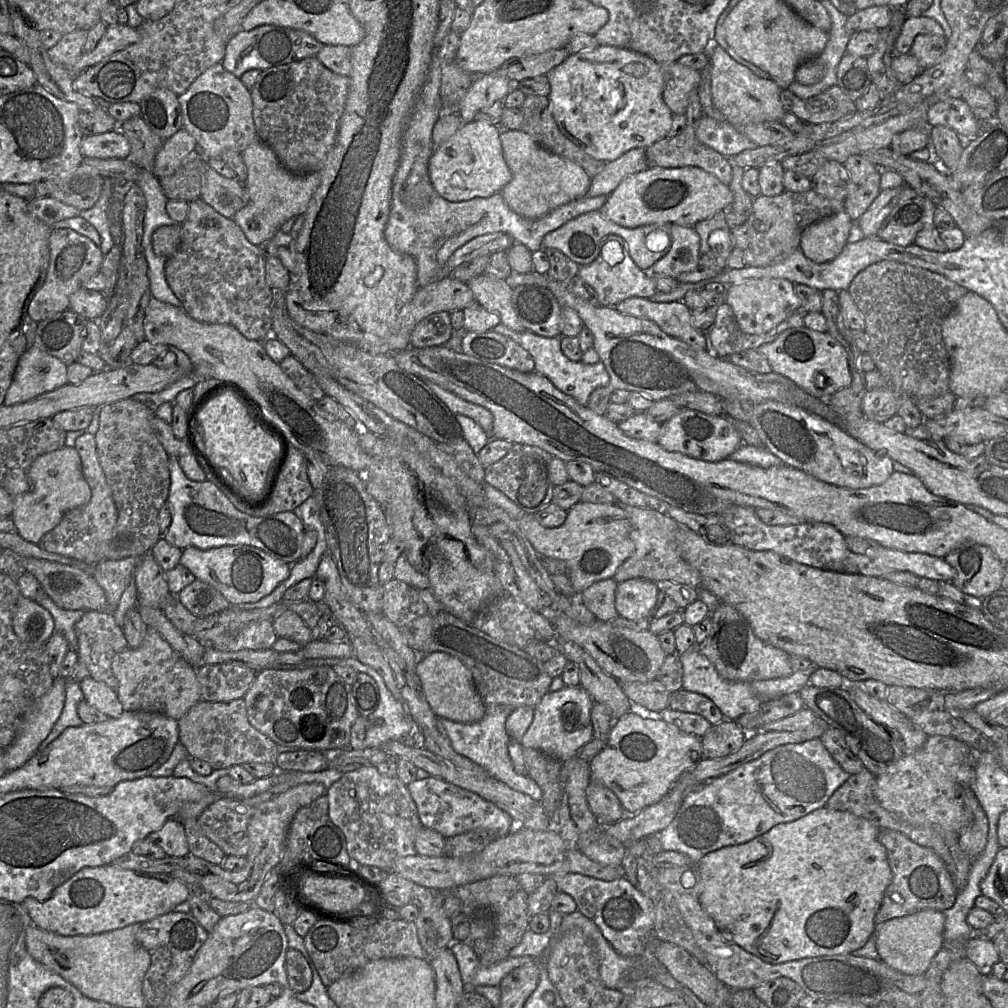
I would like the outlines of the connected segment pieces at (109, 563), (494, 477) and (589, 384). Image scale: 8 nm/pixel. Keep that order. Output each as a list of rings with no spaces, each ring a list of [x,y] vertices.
[[[129,556],[119,560],[104,560],[94,565],[93,577],[105,592],[109,611],[117,608],[139,558],[142,557]]]
[[[513,444],[503,458],[485,469],[485,485],[490,485],[514,502],[526,514],[534,515],[552,502],[554,484],[549,478],[553,455],[537,446]]]
[[[503,324],[497,325],[492,331],[511,338],[527,350],[535,362],[534,372],[547,377],[556,388],[565,394],[572,396],[583,406],[587,406],[589,396],[596,388],[604,387],[609,384],[609,373],[601,361],[585,364],[581,360],[569,360],[563,354],[561,350],[561,338],[564,336],[544,337],[527,330],[515,332]]]

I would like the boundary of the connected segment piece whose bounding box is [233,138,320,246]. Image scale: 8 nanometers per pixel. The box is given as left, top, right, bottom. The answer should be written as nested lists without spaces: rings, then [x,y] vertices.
[[[257,138],[245,150],[241,157],[247,168],[247,179],[243,185],[249,201],[233,217],[247,240],[259,246],[266,240],[272,240],[281,225],[292,216],[304,215],[309,201],[320,184],[320,172],[295,174],[287,170],[279,161],[272,148]]]

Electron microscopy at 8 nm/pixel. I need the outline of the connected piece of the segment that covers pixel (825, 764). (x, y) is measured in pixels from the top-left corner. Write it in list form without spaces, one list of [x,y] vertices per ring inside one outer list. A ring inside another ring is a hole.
[[[818,738],[801,743],[784,744],[714,779],[703,789],[689,793],[670,825],[657,835],[663,851],[680,852],[686,855],[692,864],[697,864],[710,852],[746,843],[777,824],[795,821],[825,807],[831,795],[849,776],[850,774],[833,759]]]

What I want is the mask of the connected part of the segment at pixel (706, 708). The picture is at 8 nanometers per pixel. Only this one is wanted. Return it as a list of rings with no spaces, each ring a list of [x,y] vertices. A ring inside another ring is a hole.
[[[683,689],[672,693],[669,708],[675,711],[701,715],[711,725],[724,720],[722,712],[712,700],[704,695]]]

